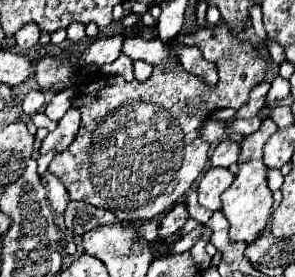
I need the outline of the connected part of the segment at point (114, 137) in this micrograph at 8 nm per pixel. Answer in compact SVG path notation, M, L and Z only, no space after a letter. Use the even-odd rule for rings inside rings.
M202 26L194 34L178 34L168 46L172 56L178 60L176 44L196 46L202 50L202 56L216 64L218 68L218 84L212 86L204 78L190 74L178 62L172 72L166 72L162 66L156 66L152 76L144 82L132 80L126 82L122 76L92 76L86 86L80 84L78 92L72 98L72 106L80 110L82 124L74 142L62 154L54 156L50 164L50 172L66 186L72 200L82 200L92 206L112 210L118 222L132 224L136 220L152 220L176 206L184 194L190 190L194 180L204 172L208 164L210 144L200 138L202 124L212 116L216 108L234 108L238 110L246 104L250 90L260 84L272 68L268 54L256 50L250 42L242 40L234 34L230 26Z

